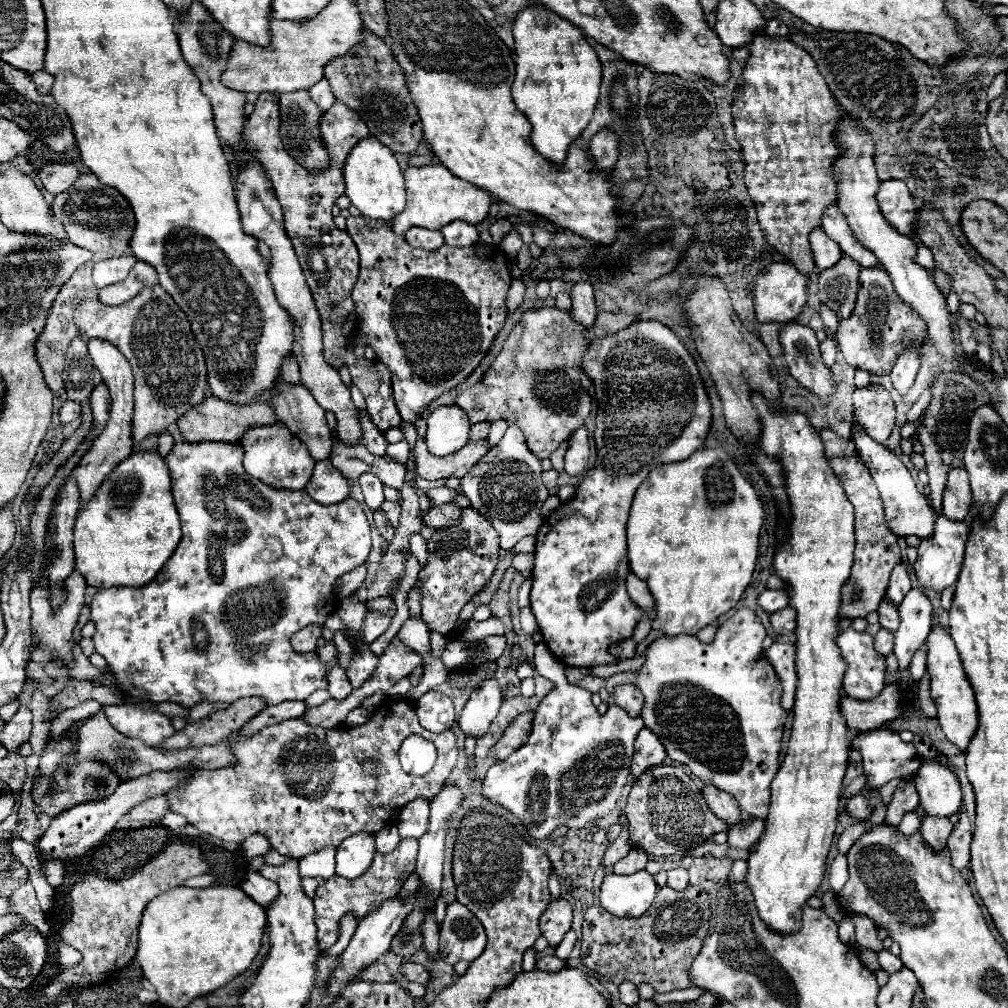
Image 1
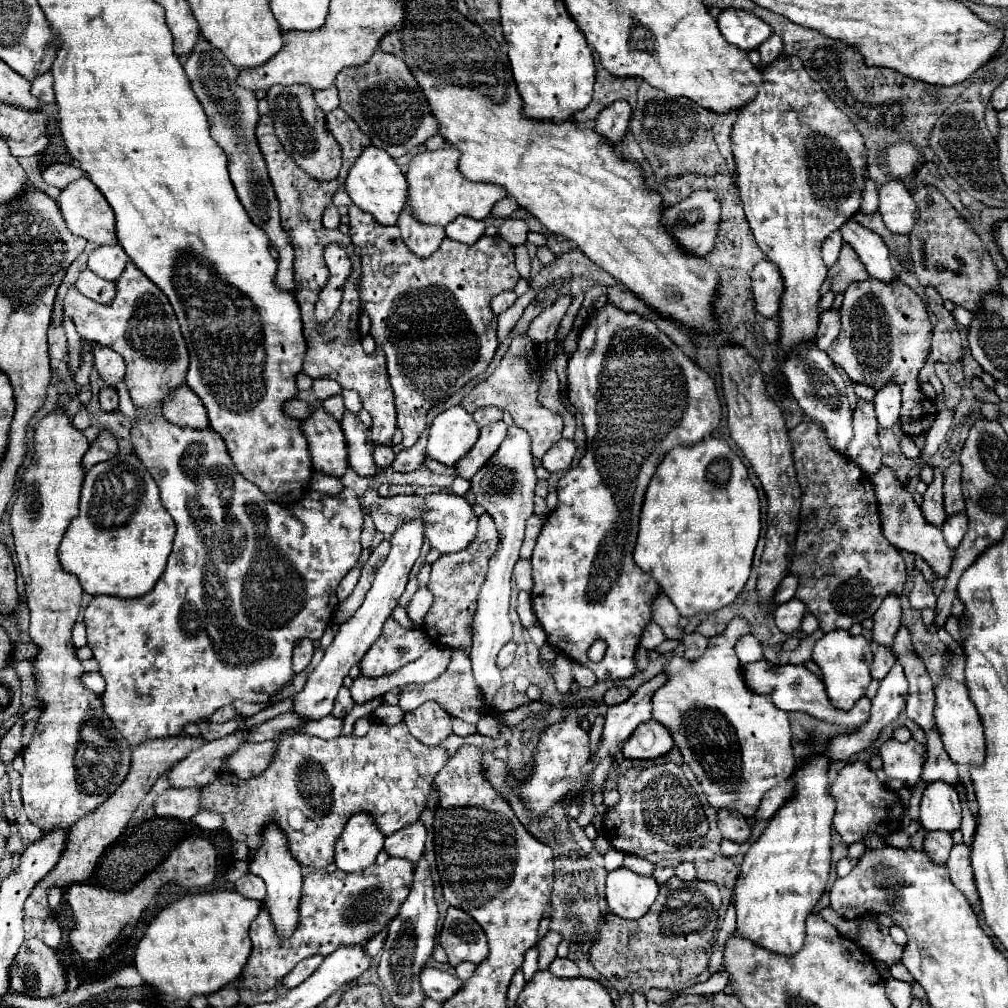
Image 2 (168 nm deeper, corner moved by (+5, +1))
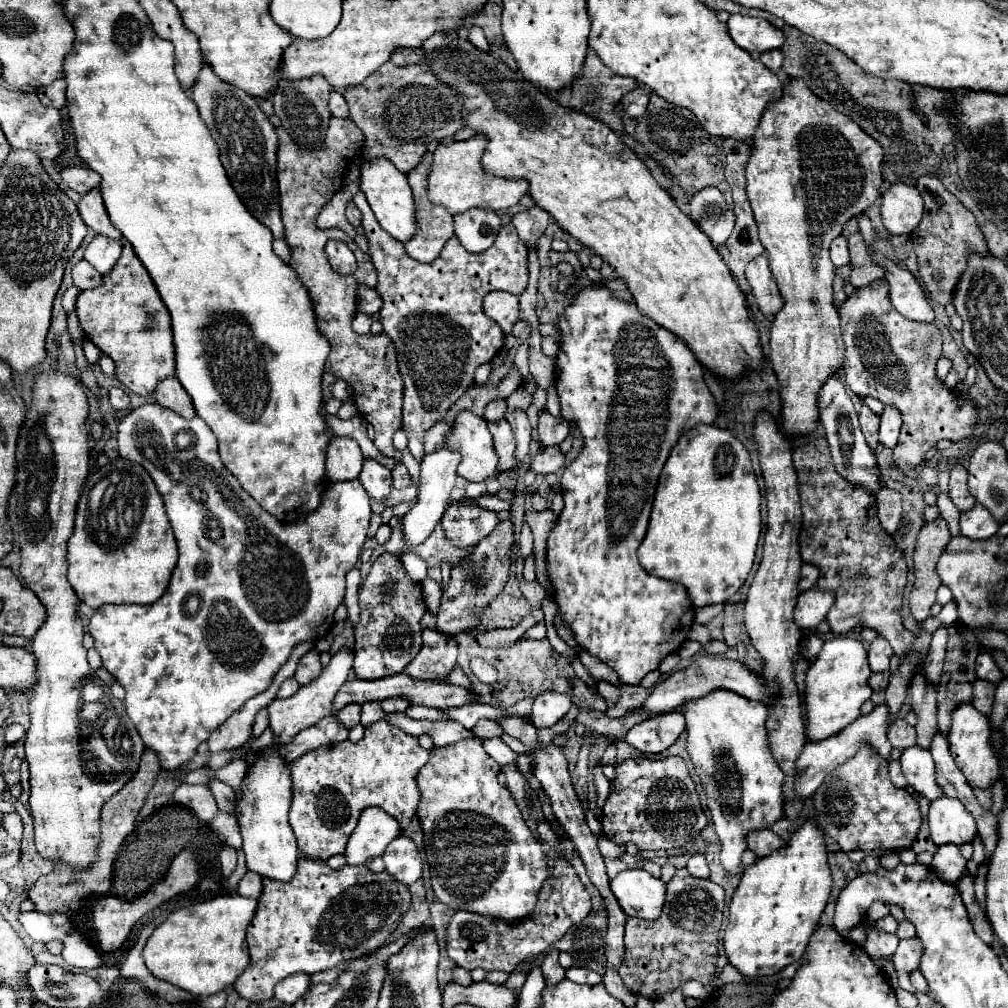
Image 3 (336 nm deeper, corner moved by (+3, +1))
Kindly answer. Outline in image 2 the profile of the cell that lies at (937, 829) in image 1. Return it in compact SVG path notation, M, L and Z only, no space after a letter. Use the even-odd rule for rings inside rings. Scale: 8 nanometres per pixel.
M937 831L937 833L927 833L927 837L925 837L925 853L937 865L945 865L947 863L951 847L953 847L951 833Z

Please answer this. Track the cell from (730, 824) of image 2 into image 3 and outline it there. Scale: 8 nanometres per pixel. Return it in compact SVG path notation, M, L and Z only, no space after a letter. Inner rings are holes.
M757 829L757 831L747 833L747 847L757 857L765 857L783 845L785 845L785 841L781 837L777 837L771 829Z

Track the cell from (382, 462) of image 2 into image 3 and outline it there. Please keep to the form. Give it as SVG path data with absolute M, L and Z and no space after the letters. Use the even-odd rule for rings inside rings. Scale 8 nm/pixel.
M397 463L391 469L391 477L393 477L393 487L397 487L397 489L403 489L409 483L409 473L407 473L407 467L403 463Z

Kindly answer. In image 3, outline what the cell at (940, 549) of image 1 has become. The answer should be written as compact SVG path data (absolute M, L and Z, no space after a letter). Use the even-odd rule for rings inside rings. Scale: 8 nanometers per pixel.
M975 505L973 509L961 513L959 527L961 535L967 539L987 539L997 533L999 523L991 517L991 513L987 513L987 509L983 509L983 505Z

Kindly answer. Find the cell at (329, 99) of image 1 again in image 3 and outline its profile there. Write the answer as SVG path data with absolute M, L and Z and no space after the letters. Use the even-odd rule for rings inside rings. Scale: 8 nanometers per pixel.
M331 91L331 97L329 97L329 109L331 109L331 115L333 115L333 117L343 117L343 119L349 117L347 101L345 101L343 95L337 93L337 91Z

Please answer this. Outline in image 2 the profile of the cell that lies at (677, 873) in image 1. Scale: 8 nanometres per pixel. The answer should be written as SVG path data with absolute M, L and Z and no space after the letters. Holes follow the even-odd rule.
M681 863L675 871L677 871L677 877L681 877L683 881L697 879L697 871L695 871L695 865L693 863Z

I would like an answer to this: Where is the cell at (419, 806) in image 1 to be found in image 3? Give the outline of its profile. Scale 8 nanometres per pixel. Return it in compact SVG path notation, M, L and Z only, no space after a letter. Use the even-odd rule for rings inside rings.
M399 835L395 841L389 843L389 847L383 853L385 871L391 873L395 879L403 881L405 885L415 883L421 877L423 861L419 857L419 849L413 843L413 839Z

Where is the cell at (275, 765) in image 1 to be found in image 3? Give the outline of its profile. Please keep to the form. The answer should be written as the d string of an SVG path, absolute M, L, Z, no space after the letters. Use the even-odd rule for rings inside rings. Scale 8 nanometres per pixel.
M387 721L369 725L359 743L351 743L347 739L339 745L319 747L291 761L291 827L297 837L299 851L305 857L319 861L327 861L331 855L343 853L365 807L381 807L407 829L421 799L415 777L427 761L429 751L419 745L417 737L403 733Z

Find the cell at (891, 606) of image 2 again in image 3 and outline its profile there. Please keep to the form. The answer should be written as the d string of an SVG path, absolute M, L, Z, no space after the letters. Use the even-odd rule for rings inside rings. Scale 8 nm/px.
M879 633L877 639L869 645L869 665L873 671L889 671L889 661L893 657L893 649L889 641Z

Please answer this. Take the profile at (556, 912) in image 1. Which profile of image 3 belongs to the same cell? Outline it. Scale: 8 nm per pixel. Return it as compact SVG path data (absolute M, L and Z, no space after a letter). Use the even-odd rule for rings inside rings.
M553 949L553 951L549 951L549 953L545 955L545 959L543 959L543 963L541 963L543 977L545 977L545 983L547 983L547 985L557 985L557 983L565 977L565 969L559 965L557 955L559 955L559 951Z

